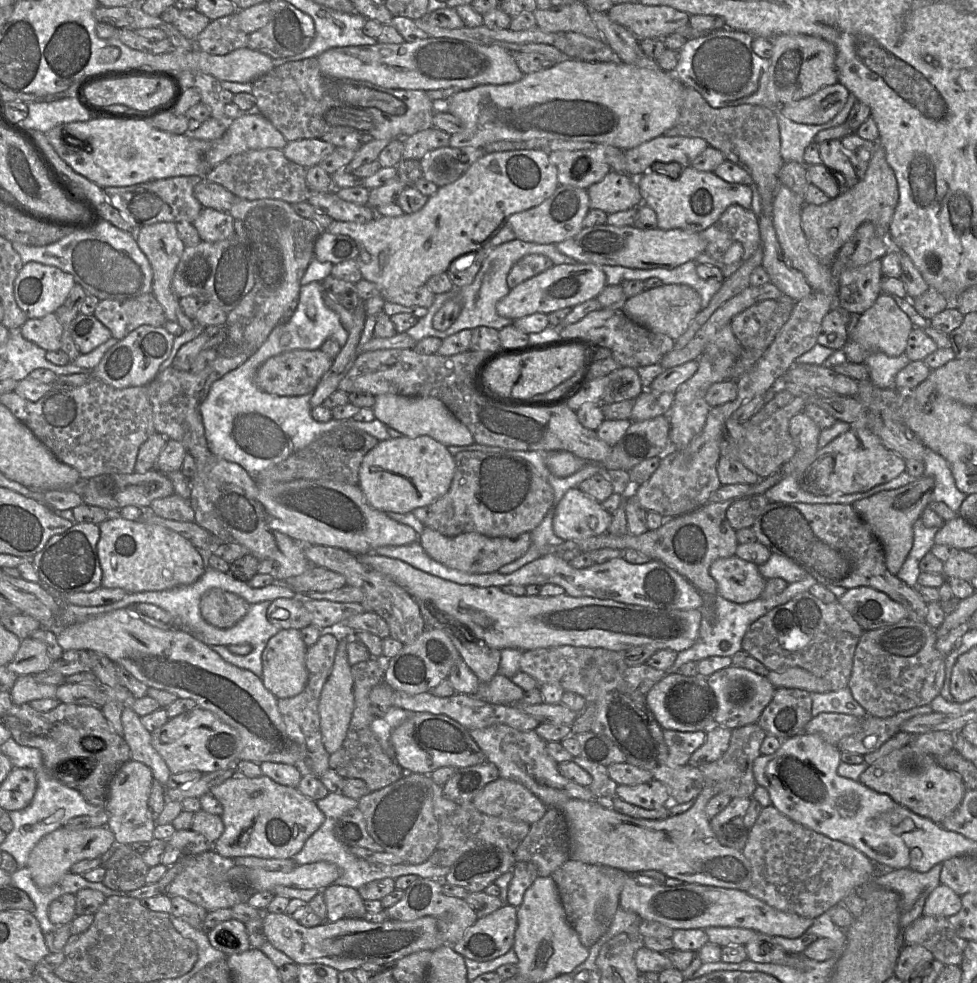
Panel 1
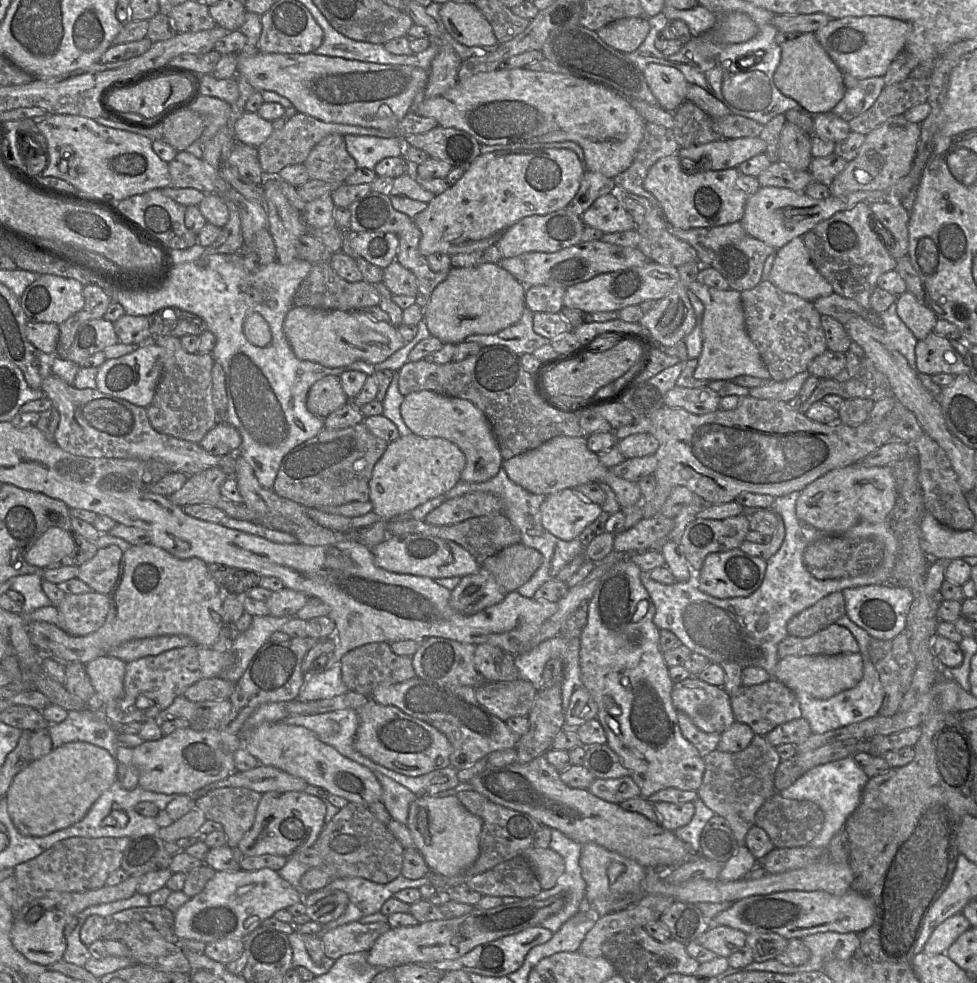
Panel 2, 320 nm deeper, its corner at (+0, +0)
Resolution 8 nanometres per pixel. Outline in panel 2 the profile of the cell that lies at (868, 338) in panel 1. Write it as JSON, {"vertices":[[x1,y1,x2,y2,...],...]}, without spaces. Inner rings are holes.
{"vertices":[[906,291,896,299,897,314,906,326,913,332,917,340,923,340,933,329,938,318,912,293]]}

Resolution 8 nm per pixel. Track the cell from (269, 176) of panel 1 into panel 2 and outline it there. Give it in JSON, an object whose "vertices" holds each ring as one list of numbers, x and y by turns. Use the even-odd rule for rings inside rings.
{"vertices":[[370,191,348,207,351,217,347,232,390,232,399,234,414,220,397,211,391,204,390,195]]}

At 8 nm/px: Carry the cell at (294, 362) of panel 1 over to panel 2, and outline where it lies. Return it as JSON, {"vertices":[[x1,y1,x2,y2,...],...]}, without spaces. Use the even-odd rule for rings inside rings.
{"vertices":[[327,375,310,387,306,405,312,414,324,420,349,401,351,400,342,388,340,377]]}

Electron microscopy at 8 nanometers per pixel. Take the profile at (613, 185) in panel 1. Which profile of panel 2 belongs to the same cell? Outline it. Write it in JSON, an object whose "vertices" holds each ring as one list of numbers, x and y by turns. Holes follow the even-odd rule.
{"vertices":[[618,192,598,197,581,219,585,226,603,233,623,232,636,227,632,216,623,207]]}

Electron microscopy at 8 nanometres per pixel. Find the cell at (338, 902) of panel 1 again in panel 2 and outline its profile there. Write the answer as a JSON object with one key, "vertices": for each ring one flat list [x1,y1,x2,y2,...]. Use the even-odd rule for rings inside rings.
{"vertices":[[355,921,337,926,321,938,325,955,337,960,343,955,368,952,375,941,390,928,388,922,363,924]]}

